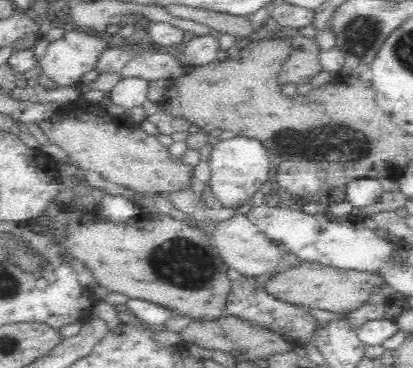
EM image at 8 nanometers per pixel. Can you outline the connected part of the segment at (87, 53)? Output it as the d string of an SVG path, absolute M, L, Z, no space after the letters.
M67 28L62 39L57 39L49 43L45 55L39 59L37 67L41 69L43 75L57 87L76 86L85 73L96 69L101 55L107 50L107 39L96 37L88 30L78 28Z

